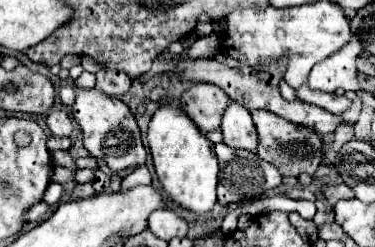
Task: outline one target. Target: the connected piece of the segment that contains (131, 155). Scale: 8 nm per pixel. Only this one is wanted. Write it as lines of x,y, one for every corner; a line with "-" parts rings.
75,86
75,104
71,106
73,118
83,130
83,144
91,156
105,160
113,172
145,164
145,148
141,144
141,132
135,116
129,106
119,98
111,98
97,88
79,88

